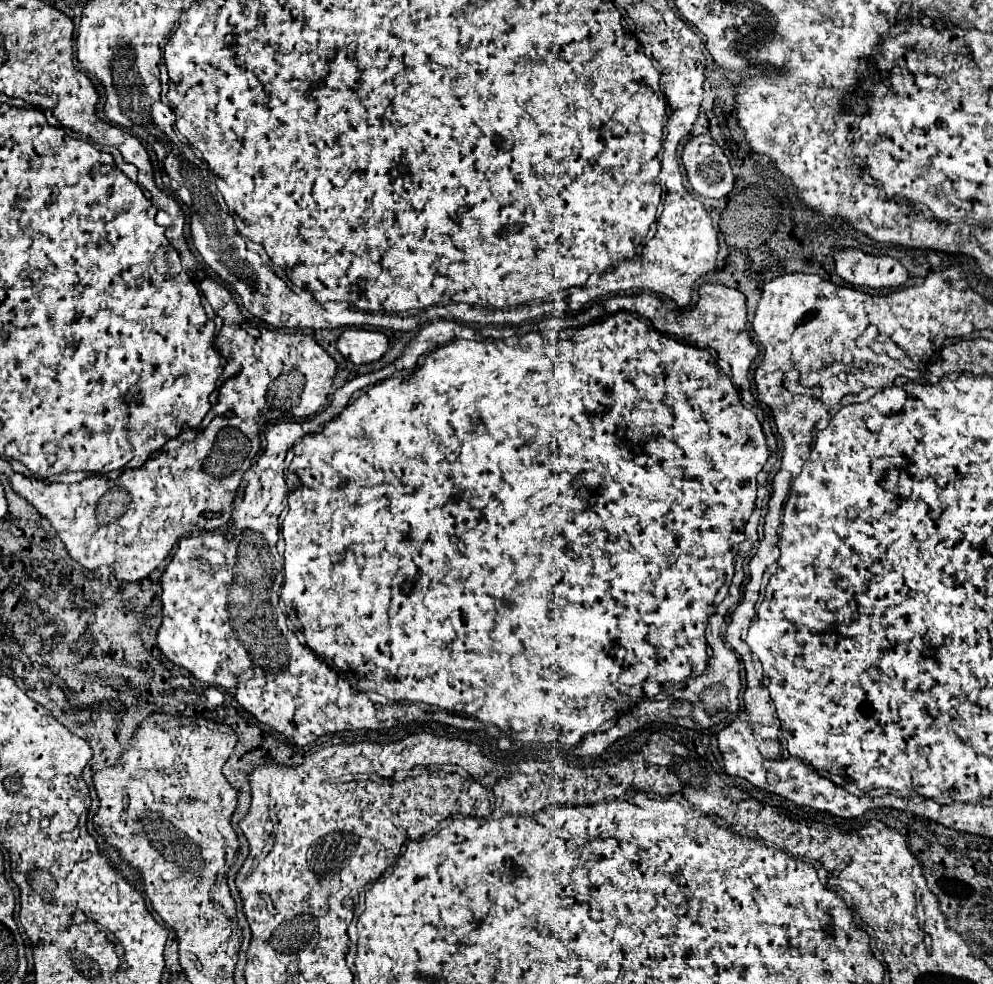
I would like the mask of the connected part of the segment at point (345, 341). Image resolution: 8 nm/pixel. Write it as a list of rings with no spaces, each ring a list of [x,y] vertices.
[[[350,328],[342,332],[336,348],[346,360],[354,364],[370,364],[384,356],[384,352],[388,350],[388,338],[378,330]]]

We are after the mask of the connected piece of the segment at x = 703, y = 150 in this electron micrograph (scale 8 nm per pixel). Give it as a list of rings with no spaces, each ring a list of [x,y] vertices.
[[[710,136],[692,138],[682,152],[688,182],[698,196],[724,198],[734,188],[730,162]]]

